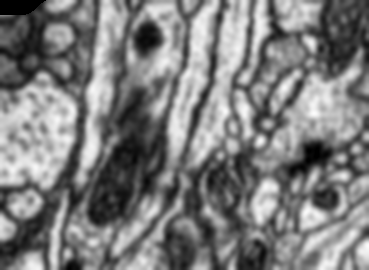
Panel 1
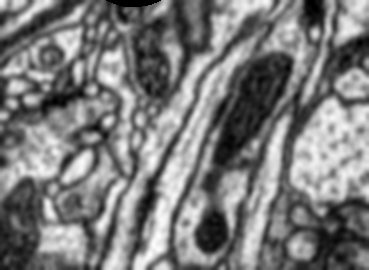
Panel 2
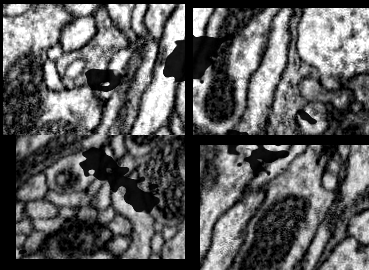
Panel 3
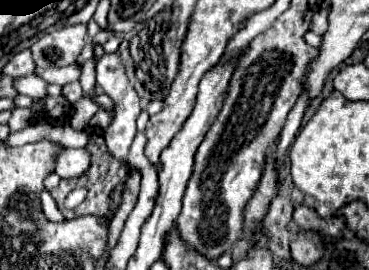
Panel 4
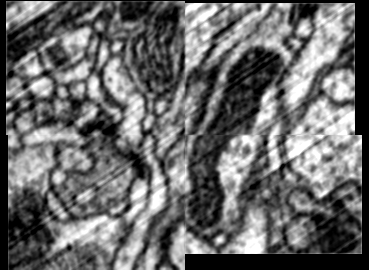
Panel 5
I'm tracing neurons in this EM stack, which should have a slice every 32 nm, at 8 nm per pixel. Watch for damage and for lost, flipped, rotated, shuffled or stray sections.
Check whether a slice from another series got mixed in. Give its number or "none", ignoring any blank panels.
none

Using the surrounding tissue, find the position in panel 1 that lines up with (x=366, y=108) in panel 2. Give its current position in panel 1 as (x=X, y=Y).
(x=7, y=182)

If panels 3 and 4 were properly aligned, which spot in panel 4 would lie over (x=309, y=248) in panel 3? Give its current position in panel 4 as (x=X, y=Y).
(x=294, y=104)

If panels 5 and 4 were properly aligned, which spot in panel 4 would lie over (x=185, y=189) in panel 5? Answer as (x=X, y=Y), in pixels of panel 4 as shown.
(x=192, y=205)

